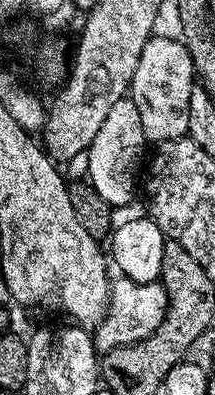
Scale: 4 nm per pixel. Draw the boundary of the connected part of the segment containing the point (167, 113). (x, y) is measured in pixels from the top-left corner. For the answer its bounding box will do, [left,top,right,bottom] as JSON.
[129,34,195,141]

